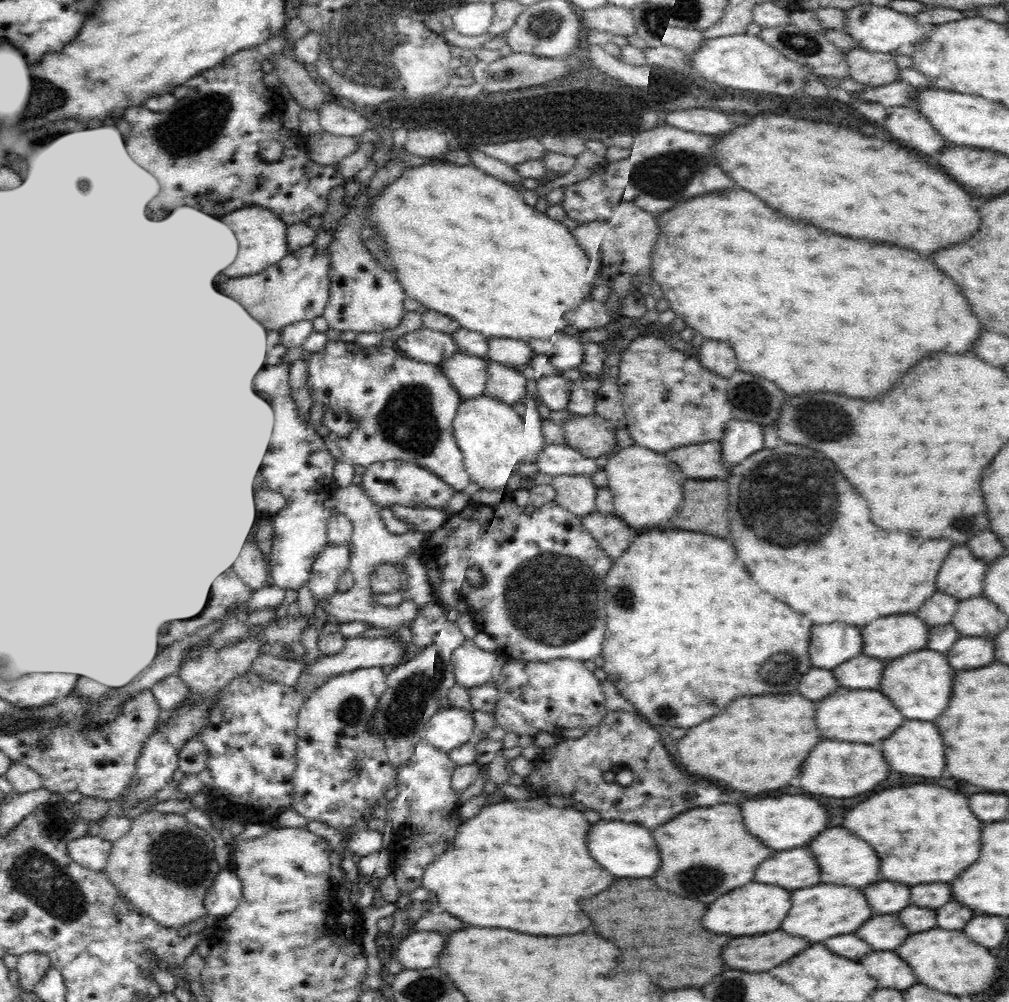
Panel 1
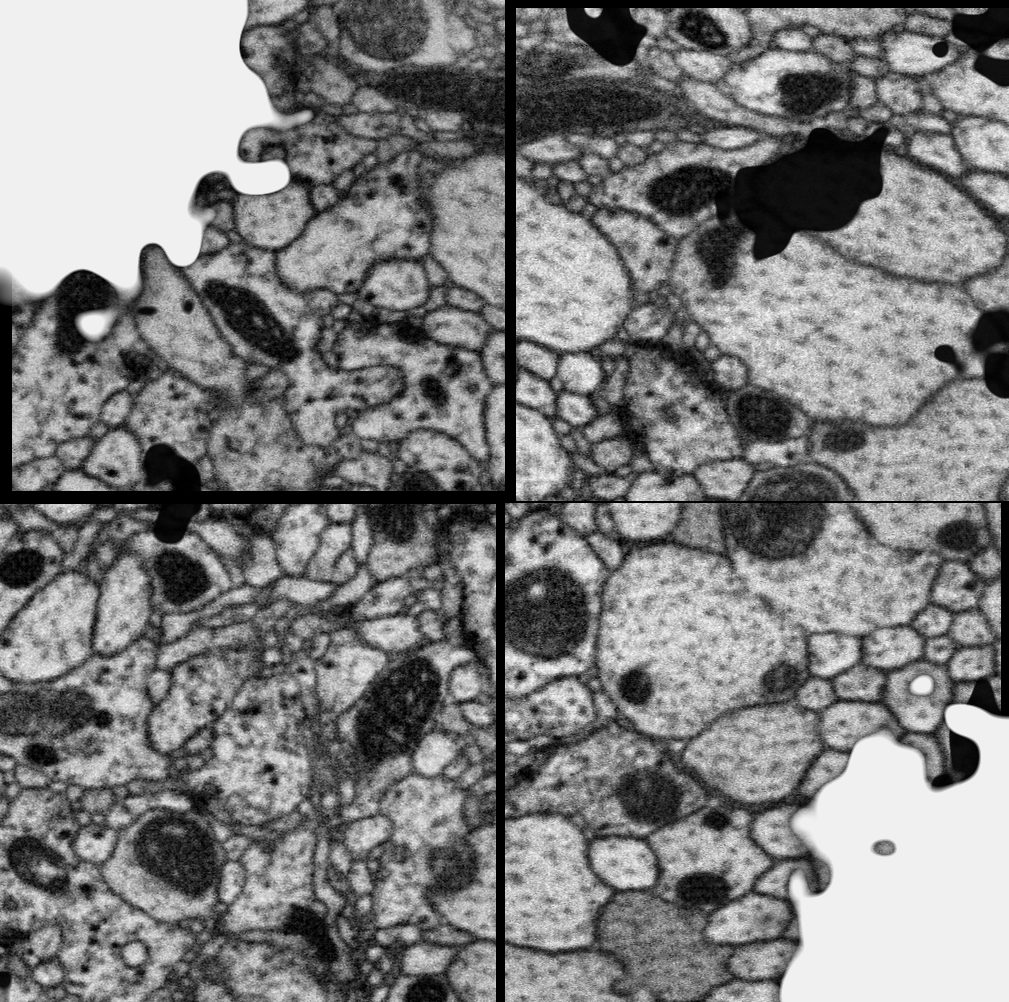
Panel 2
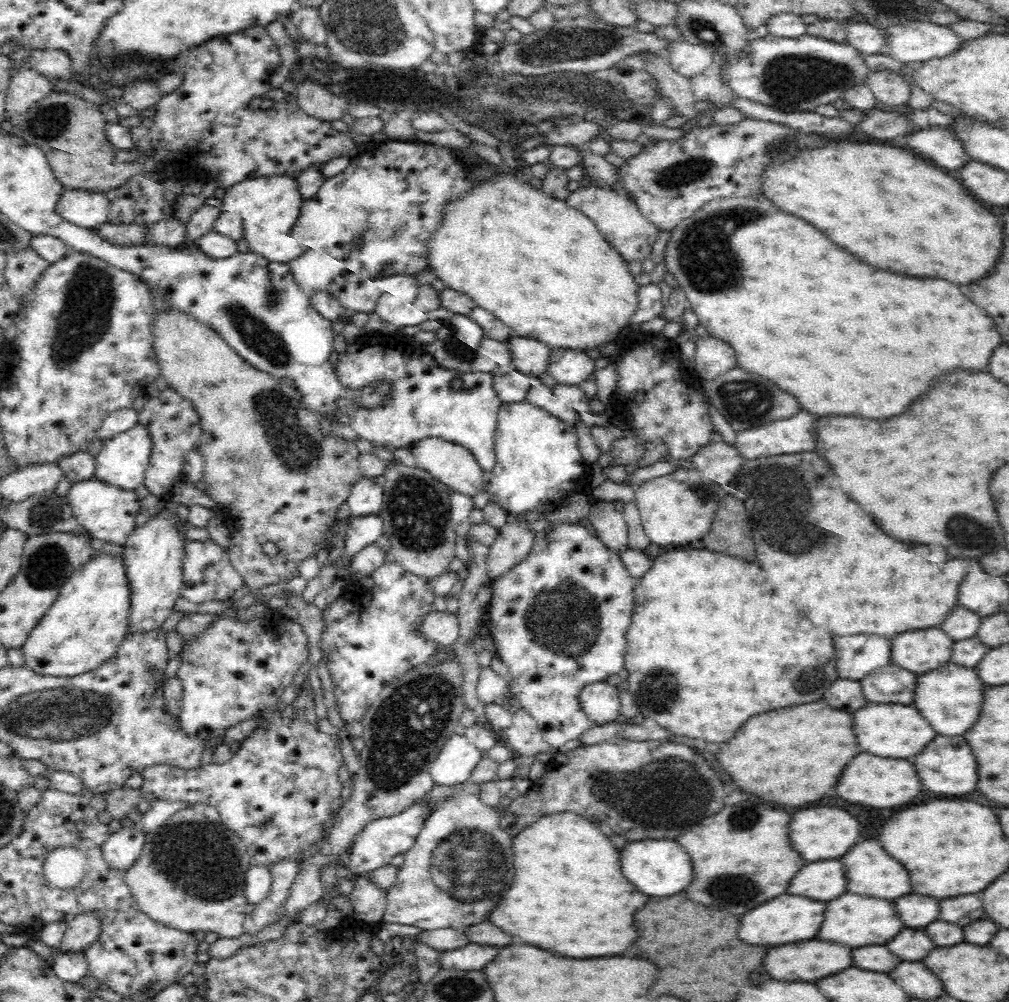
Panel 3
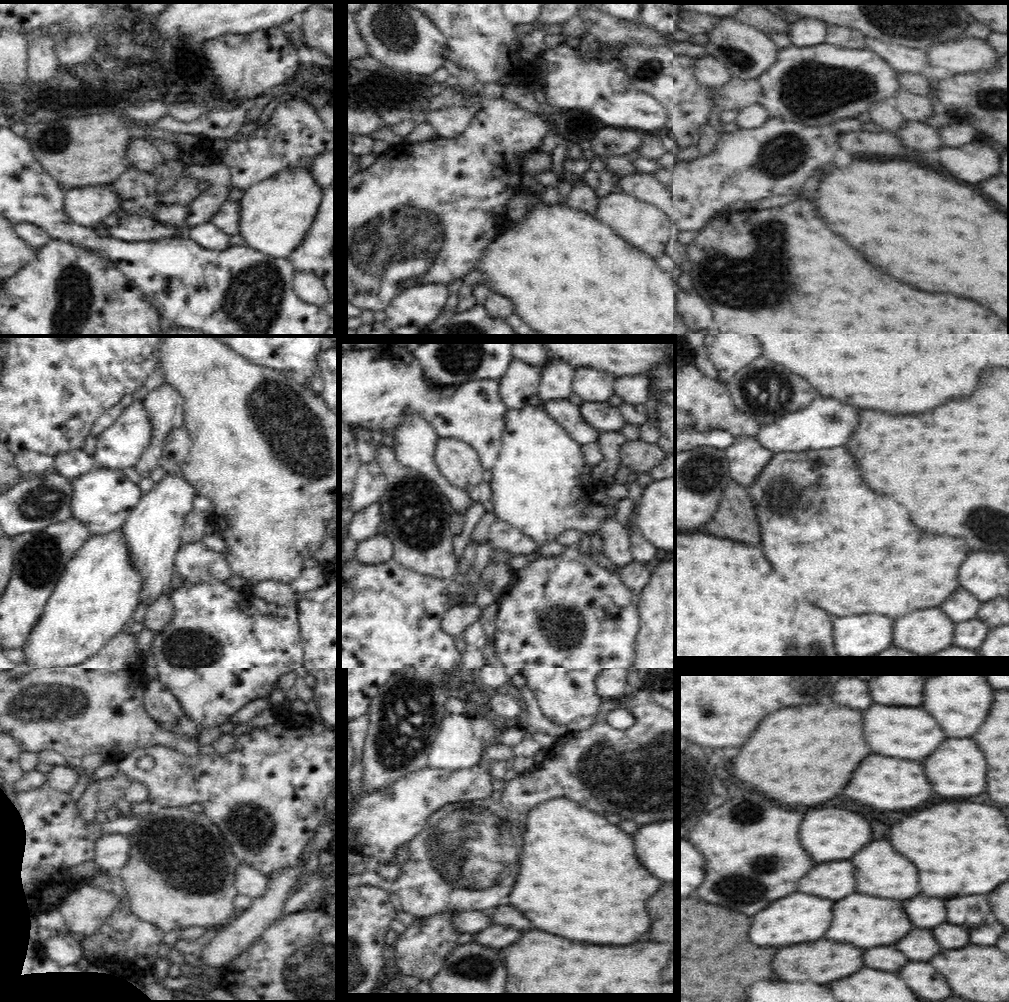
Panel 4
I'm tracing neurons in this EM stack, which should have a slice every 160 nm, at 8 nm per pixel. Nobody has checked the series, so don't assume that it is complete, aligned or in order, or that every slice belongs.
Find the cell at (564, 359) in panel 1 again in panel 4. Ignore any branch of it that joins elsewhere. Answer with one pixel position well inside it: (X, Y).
(595, 386)

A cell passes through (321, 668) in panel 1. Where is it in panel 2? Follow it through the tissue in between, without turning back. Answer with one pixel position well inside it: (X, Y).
(390, 635)

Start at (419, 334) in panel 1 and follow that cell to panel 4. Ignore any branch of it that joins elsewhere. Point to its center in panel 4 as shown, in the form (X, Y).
(466, 349)

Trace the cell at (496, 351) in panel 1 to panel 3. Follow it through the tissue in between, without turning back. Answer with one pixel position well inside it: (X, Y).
(531, 358)

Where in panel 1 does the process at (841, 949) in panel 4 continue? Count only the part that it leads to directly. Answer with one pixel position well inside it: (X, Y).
(759, 954)

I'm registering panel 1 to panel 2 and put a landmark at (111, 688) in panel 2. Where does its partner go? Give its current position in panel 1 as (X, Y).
(116, 698)

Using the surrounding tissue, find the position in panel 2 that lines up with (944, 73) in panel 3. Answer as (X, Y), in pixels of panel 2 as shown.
(966, 86)

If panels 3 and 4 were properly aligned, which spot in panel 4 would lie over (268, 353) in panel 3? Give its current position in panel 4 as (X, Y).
(257, 351)

